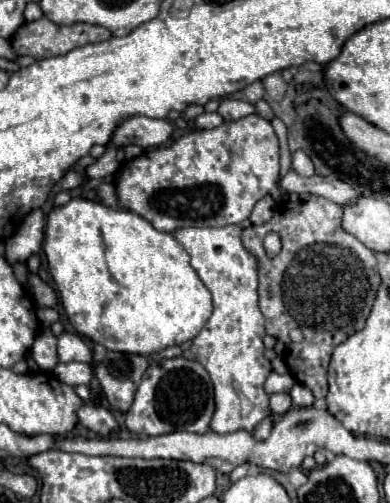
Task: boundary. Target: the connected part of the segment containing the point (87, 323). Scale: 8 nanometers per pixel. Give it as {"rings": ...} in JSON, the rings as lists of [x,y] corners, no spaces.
{"rings":[[[72,199],[48,215],[44,253],[69,323],[79,335],[110,351],[144,357],[160,353],[166,347],[194,339],[212,315],[212,295],[190,267],[190,257],[184,247],[174,235],[156,231],[144,217],[132,211],[112,209],[86,199]]]}

